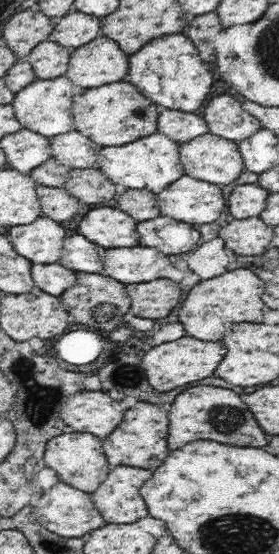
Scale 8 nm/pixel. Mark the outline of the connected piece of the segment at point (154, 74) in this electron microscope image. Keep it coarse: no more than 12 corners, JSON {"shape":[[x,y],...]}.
{"shape":[[190,38],[132,54],[126,80],[170,110],[194,112],[212,72]]}

